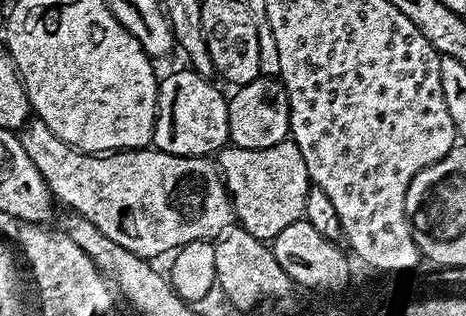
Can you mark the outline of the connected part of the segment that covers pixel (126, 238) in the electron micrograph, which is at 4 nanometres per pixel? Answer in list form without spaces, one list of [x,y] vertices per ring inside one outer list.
[[[39,120],[29,121],[23,127],[20,142],[26,148],[26,156],[34,160],[34,168],[38,168],[42,180],[46,180],[48,190],[57,203],[62,202],[69,211],[86,216],[107,238],[114,240],[114,244],[122,244],[122,248],[140,258],[156,260],[159,254],[171,255],[191,242],[219,239],[237,221],[224,176],[211,157],[183,158],[155,148],[85,154],[54,136],[54,132],[50,132],[50,128]]]

